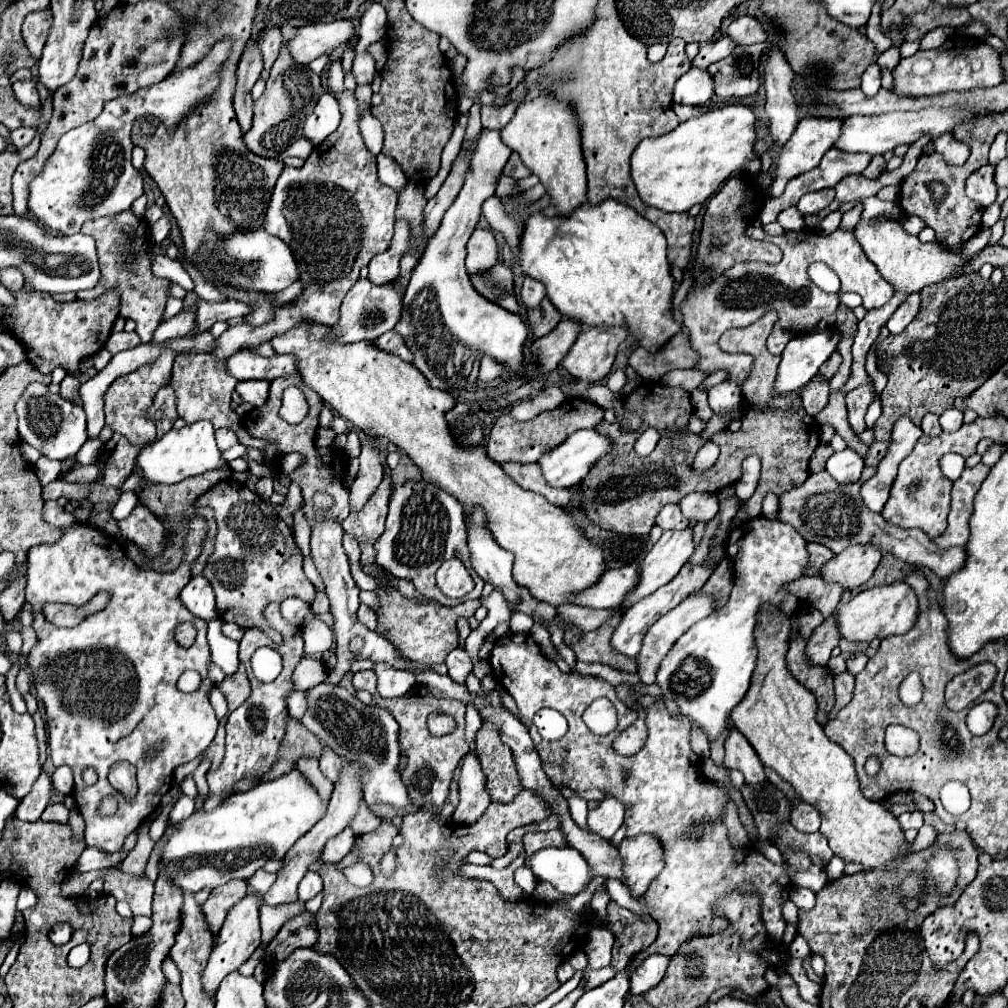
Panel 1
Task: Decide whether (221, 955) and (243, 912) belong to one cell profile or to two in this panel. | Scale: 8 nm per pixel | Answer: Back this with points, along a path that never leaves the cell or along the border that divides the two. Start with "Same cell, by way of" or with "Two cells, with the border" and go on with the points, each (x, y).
Same cell, by way of (230, 944)

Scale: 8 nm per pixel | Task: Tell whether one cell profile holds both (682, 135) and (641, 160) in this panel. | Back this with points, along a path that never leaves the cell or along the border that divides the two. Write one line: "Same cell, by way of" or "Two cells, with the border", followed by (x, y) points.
Same cell, by way of (661, 145)

